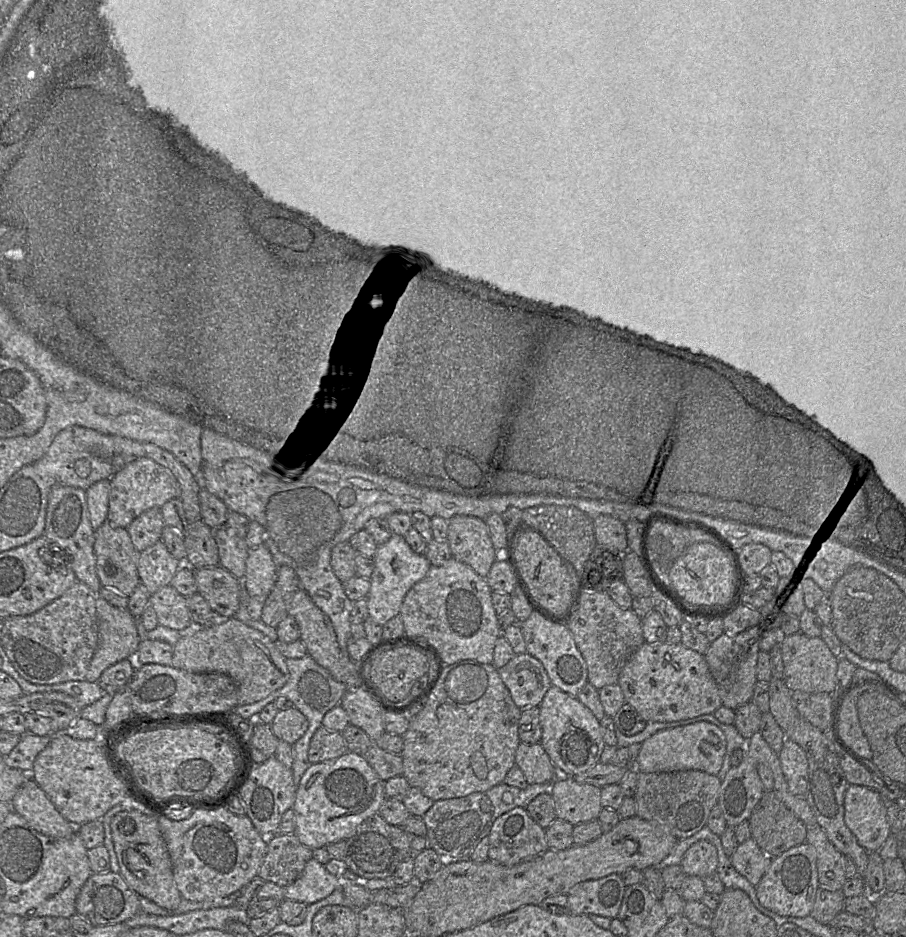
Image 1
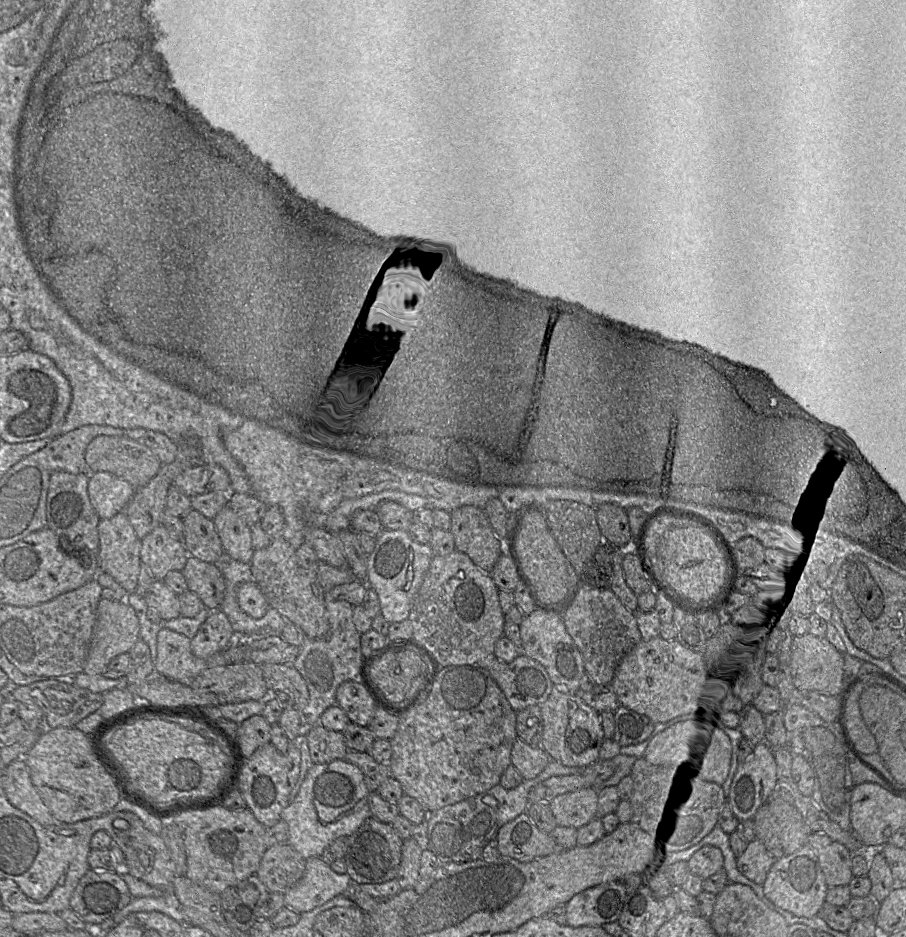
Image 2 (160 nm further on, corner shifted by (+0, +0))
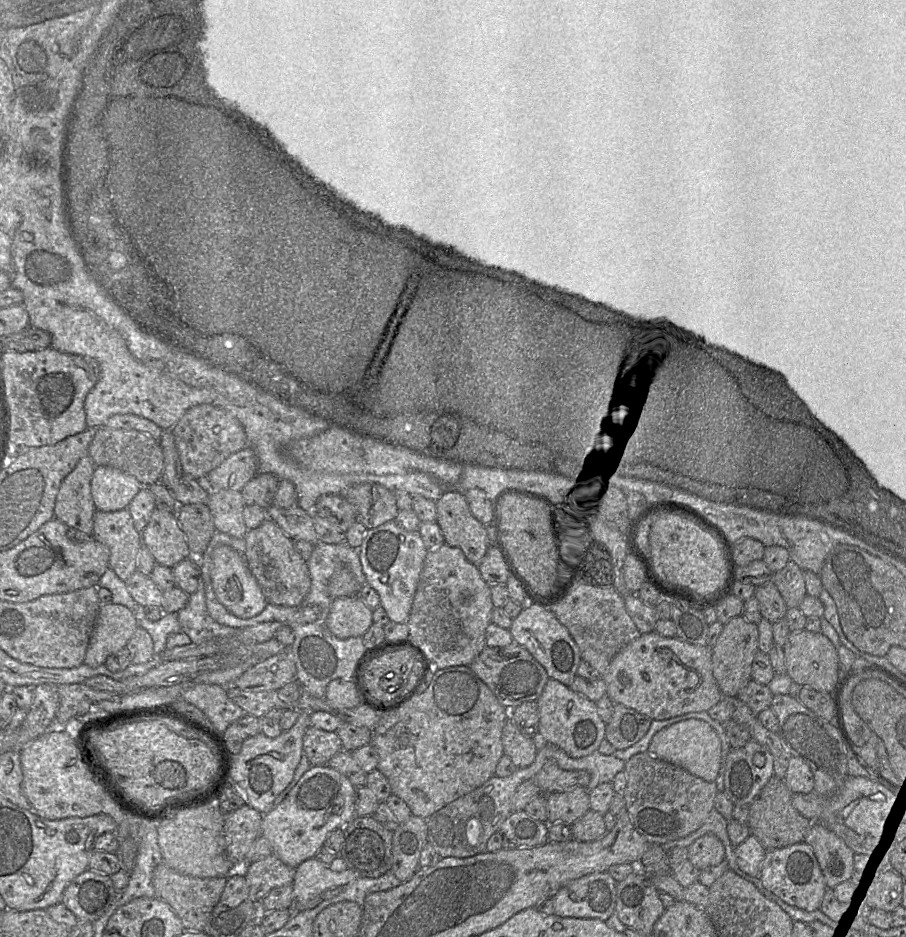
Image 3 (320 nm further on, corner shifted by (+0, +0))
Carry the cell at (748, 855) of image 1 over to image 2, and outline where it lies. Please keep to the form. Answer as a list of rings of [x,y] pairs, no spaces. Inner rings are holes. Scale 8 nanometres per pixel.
[[[756,838],[747,840],[742,849],[735,852],[737,869],[747,878],[759,884],[763,884],[767,872],[776,859]]]

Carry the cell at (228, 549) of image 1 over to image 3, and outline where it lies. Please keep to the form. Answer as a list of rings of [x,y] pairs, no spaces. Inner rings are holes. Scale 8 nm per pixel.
[[[241,491],[209,492],[207,504],[217,531],[234,538],[245,538],[248,529],[244,522],[243,511],[247,505]]]

